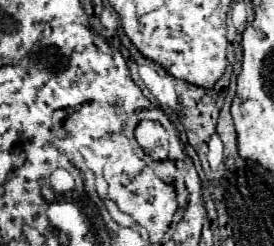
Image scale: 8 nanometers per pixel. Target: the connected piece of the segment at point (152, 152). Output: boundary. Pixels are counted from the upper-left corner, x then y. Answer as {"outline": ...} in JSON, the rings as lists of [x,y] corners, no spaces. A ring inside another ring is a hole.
{"outline":[[[142,120],[134,130],[138,146],[152,158],[152,160],[166,160],[168,158],[168,132],[162,124]]]}

